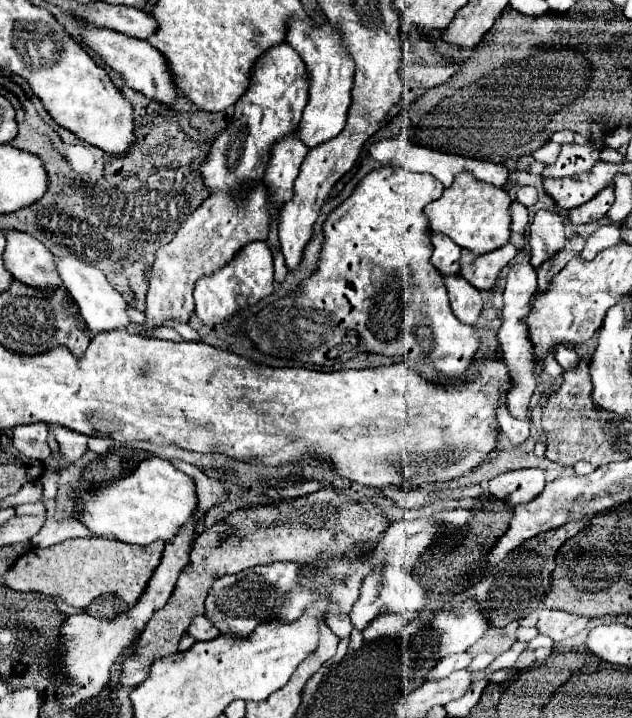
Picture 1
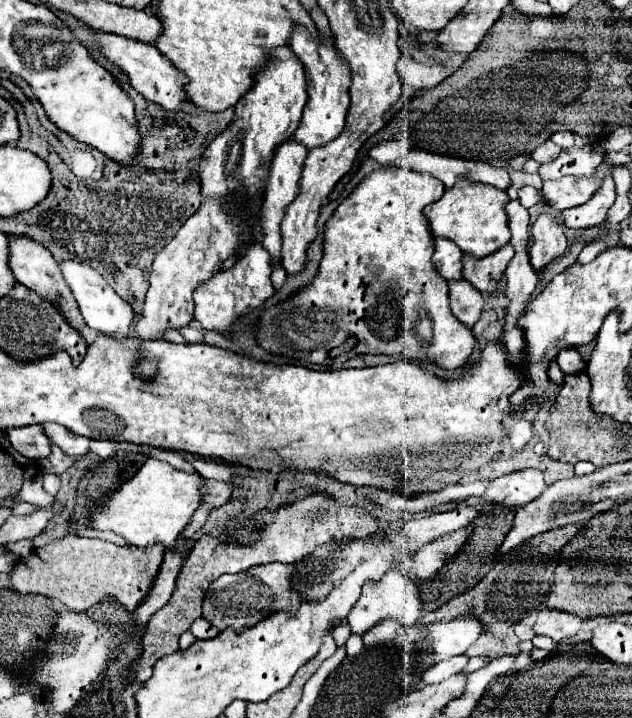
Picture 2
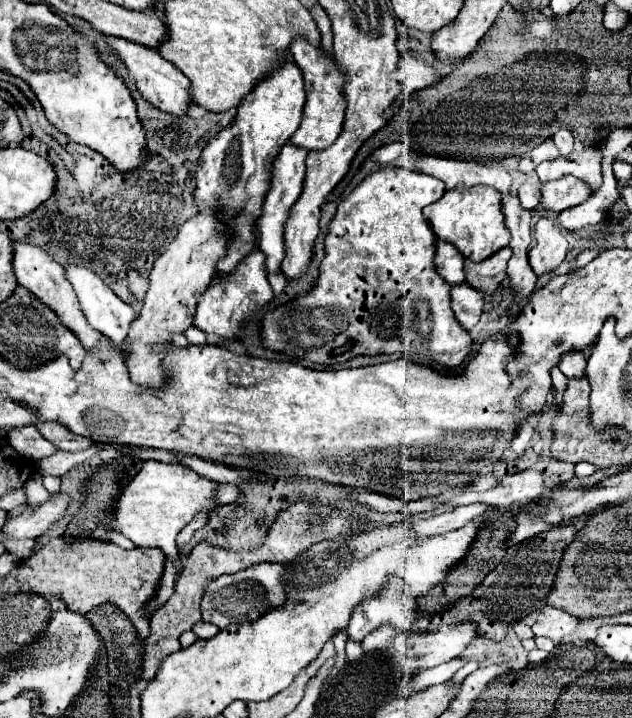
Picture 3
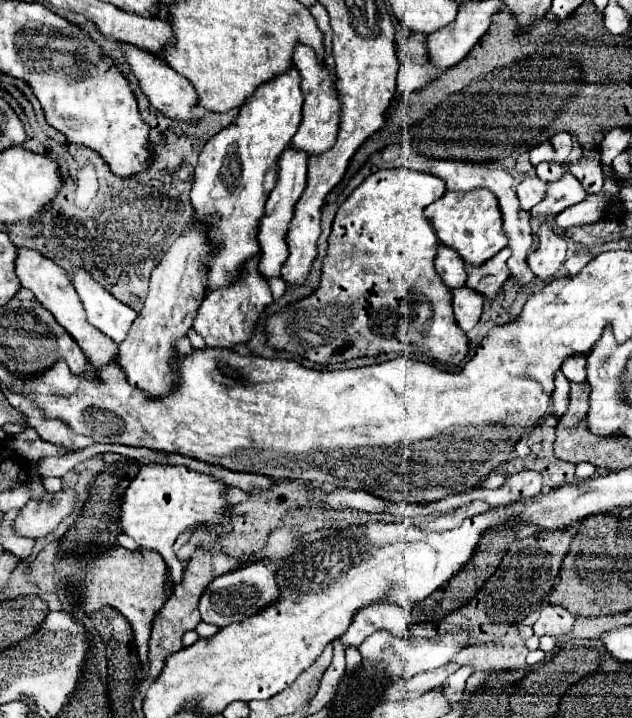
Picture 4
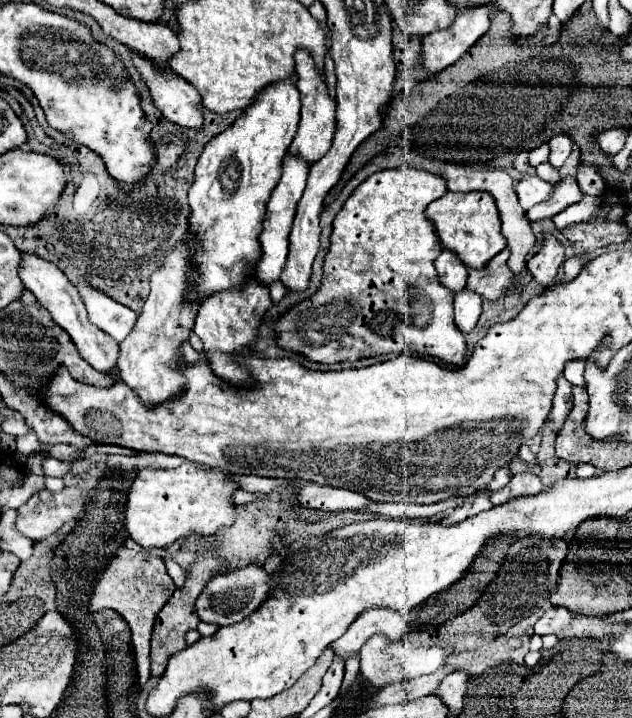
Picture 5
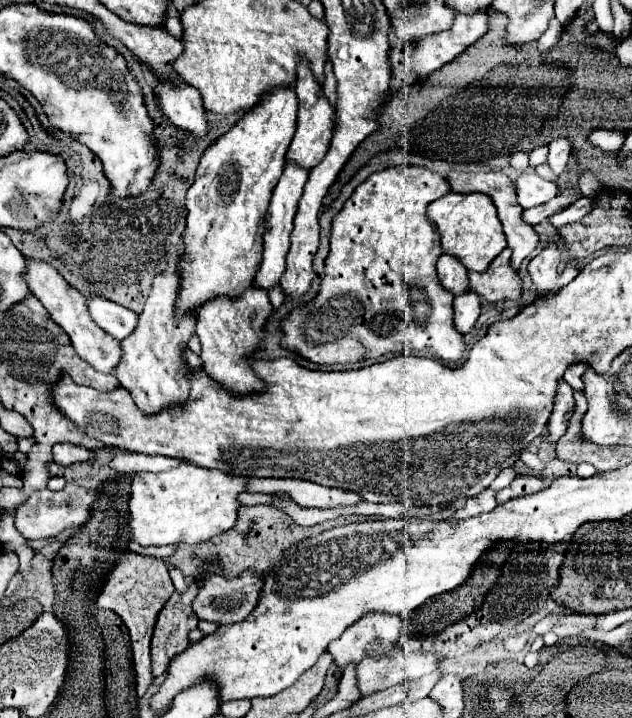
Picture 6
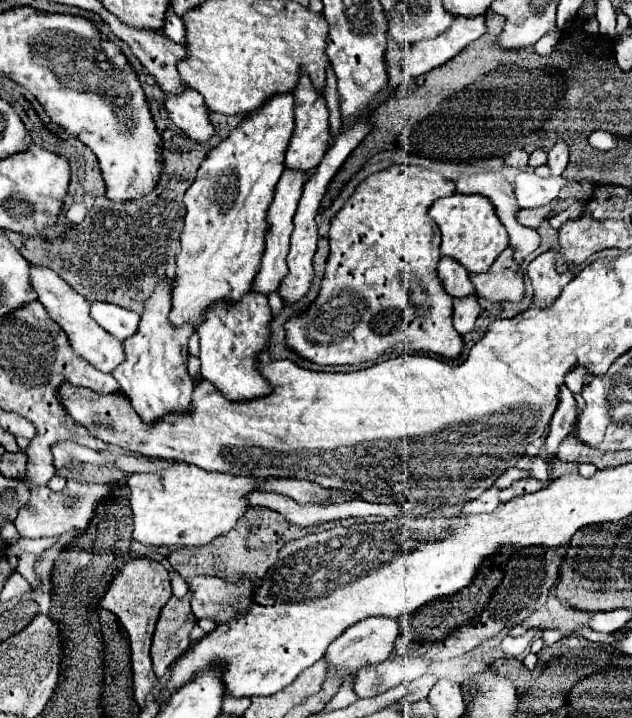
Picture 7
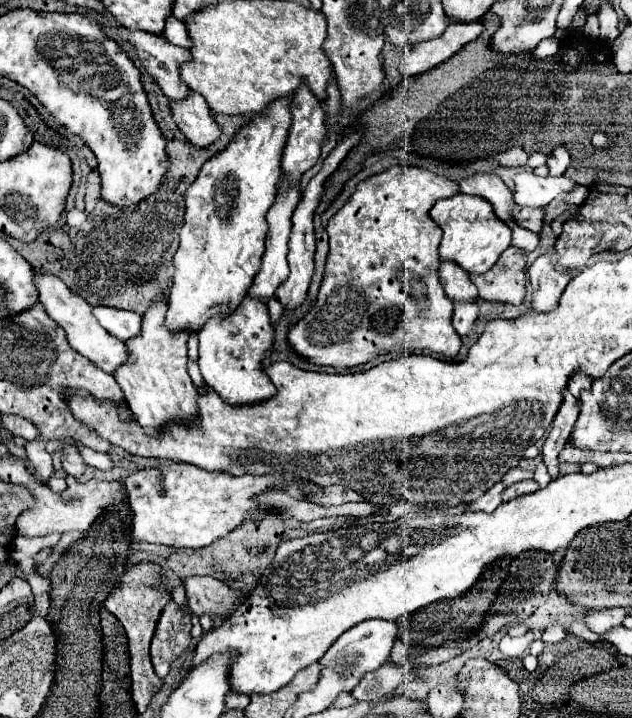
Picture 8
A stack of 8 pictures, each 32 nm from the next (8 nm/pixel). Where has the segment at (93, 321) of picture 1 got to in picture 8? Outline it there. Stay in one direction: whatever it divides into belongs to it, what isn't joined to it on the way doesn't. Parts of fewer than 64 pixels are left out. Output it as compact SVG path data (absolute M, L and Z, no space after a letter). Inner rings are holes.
M94 306L92 314L102 328L106 328L112 336L122 342L134 338L140 332L142 316L136 312L126 312L114 306Z

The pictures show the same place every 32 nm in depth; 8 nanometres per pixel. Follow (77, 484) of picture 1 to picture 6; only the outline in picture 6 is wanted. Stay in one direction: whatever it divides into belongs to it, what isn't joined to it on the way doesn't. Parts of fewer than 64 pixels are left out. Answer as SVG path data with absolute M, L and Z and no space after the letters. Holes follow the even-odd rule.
M182 462L180 466L166 472L138 472L136 482L132 484L130 502L128 502L128 528L132 532L132 540L142 546L168 546L178 542L198 544L216 536L220 530L228 530L236 522L236 512L240 504L236 502L236 494L244 490L244 478L236 478L230 474L222 474L220 470L202 470L202 466L190 466L190 462ZM168 567L169 575L174 584L175 591L183 594L188 588L188 582L183 573L177 567Z

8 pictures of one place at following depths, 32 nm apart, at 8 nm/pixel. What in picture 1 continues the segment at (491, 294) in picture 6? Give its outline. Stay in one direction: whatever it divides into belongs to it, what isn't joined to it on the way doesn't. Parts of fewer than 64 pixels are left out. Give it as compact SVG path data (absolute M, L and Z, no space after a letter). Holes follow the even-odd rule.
M510 242L504 248L492 250L490 254L482 254L478 258L474 258L474 254L466 254L466 250L462 250L460 276L466 278L478 290L490 290L490 288L494 288L494 282L496 282L500 270L514 256L516 256L516 248Z

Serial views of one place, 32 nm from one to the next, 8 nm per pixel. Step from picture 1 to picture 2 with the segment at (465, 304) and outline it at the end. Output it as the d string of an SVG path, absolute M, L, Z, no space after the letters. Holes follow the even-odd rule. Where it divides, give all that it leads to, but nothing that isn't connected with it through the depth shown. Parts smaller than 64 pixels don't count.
M458 280L458 282L448 282L448 290L450 290L450 308L454 312L454 316L466 324L466 326L474 326L476 320L480 318L482 306L484 306L484 298L478 290L474 290L474 286L470 286L470 282L466 280Z

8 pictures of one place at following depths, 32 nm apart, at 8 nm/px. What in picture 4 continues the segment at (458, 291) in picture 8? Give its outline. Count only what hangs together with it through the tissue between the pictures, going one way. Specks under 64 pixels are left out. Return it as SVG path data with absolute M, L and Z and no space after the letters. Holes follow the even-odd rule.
M442 246L438 248L438 256L436 256L436 272L440 274L440 278L444 280L444 284L448 288L460 288L466 282L466 272L464 272L464 262L462 258L458 258L458 254L454 254L454 250L450 250L450 246Z

